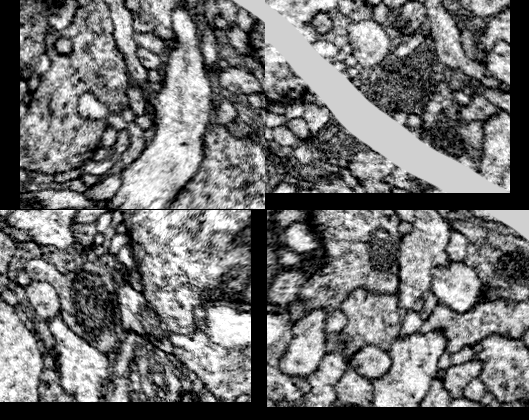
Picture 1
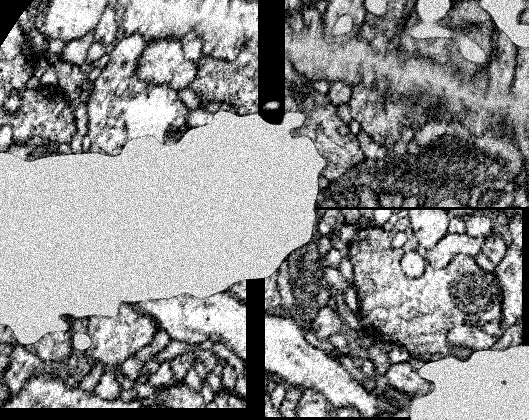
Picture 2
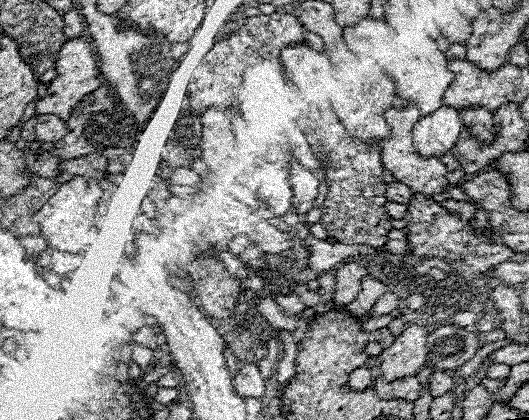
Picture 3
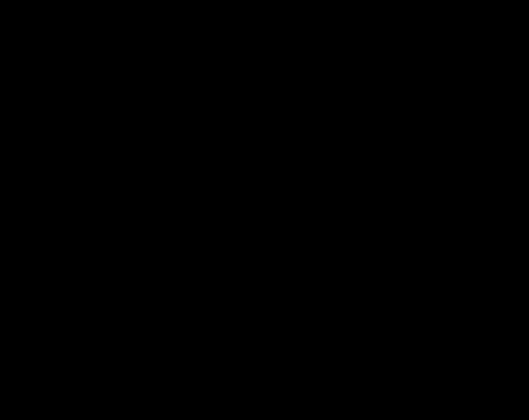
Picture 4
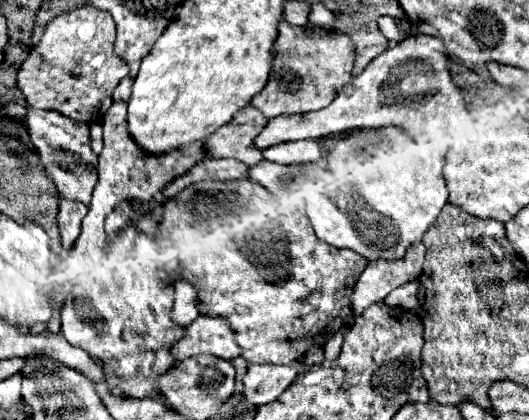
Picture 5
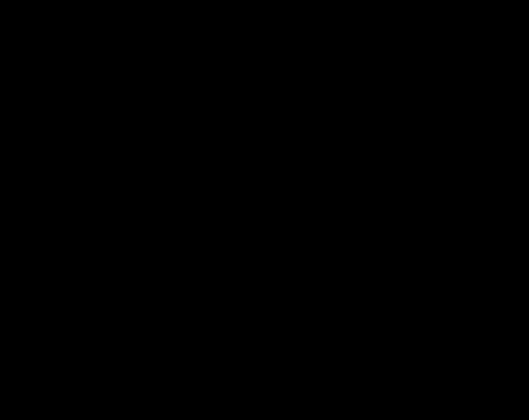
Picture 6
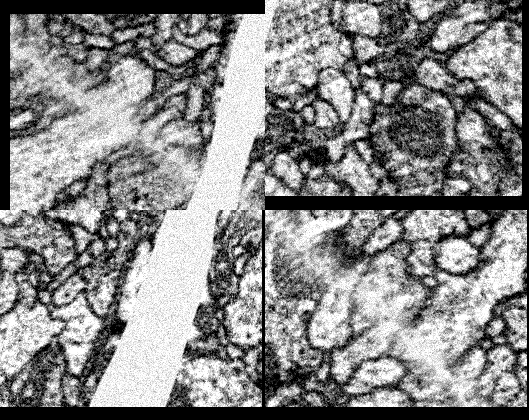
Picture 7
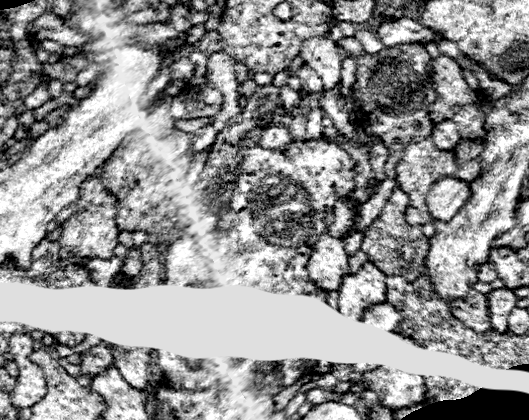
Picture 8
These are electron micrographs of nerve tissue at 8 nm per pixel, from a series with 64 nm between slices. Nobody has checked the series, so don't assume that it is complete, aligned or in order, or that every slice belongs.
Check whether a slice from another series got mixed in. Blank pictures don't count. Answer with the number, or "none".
5

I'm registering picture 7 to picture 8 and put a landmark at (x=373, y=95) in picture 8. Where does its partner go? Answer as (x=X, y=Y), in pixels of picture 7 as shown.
(x=388, y=134)

